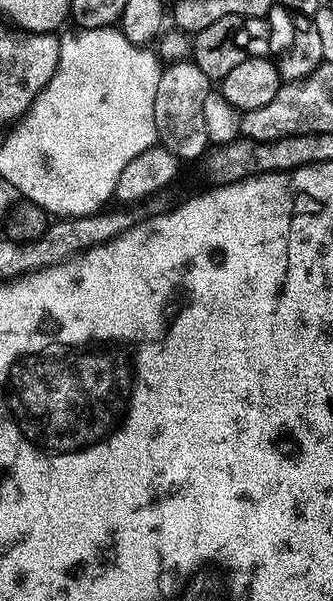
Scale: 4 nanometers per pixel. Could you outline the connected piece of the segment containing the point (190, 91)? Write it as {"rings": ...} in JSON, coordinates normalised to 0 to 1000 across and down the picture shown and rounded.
{"rings":[[[571,98],[514,103],[483,116],[471,156],[462,165],[462,208],[477,240],[511,250],[544,268],[598,266],[631,241],[628,221],[619,218],[619,198],[607,191],[607,178],[619,158],[637,153],[628,128]]]}

